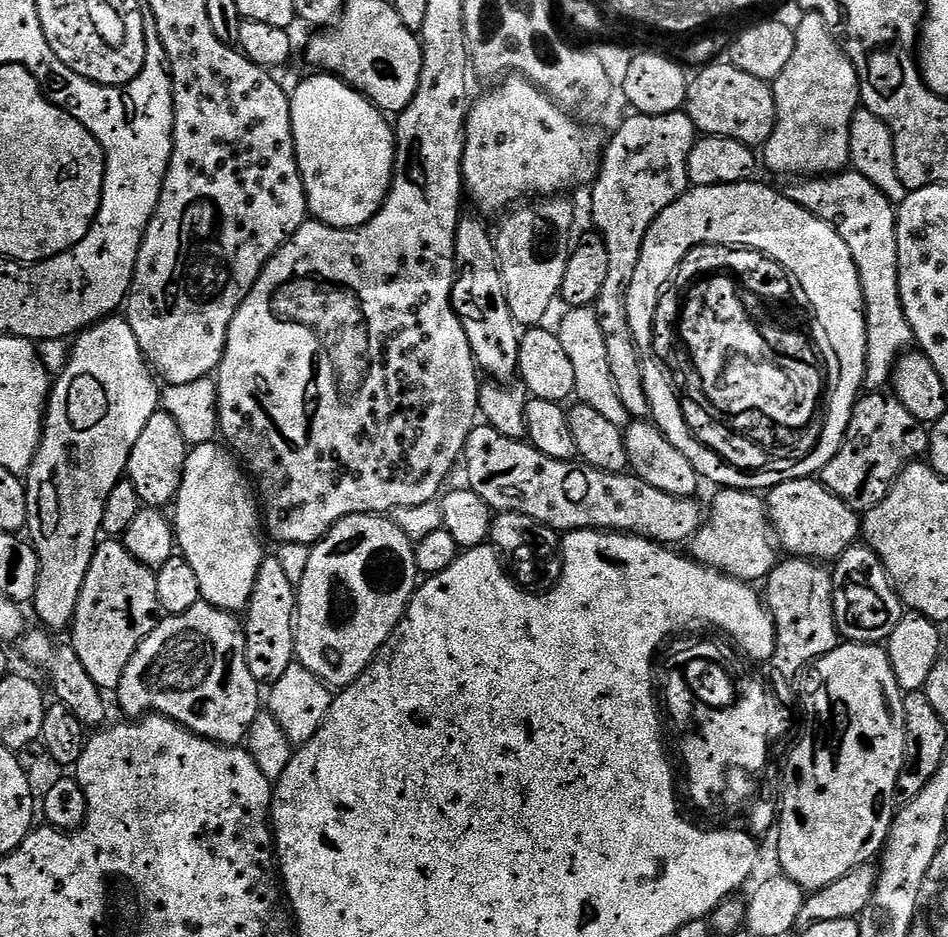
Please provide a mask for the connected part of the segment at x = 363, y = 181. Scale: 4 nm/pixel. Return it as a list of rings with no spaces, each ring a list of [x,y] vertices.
[[[312,74],[291,93],[292,133],[296,161],[308,199],[308,212],[322,224],[332,228],[360,228],[376,217],[388,191],[392,189],[392,174],[396,171],[396,133],[389,117],[367,96],[331,74]]]

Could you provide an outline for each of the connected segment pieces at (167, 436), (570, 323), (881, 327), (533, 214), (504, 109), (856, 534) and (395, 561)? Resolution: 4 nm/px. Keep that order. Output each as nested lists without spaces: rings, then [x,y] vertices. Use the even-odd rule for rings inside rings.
[[[157,410],[149,415],[149,422],[138,442],[130,452],[127,479],[131,480],[134,490],[138,490],[138,498],[145,508],[167,509],[167,504],[180,492],[180,483],[184,480],[184,467],[188,464],[190,445],[184,440],[178,422],[169,412]]]
[[[595,307],[568,308],[560,320],[558,335],[562,342],[562,350],[570,357],[574,366],[574,393],[579,403],[590,406],[590,410],[598,410],[602,418],[614,422],[614,426],[625,429],[630,423],[626,406],[622,406],[622,398],[618,398],[618,386],[614,386],[614,374],[610,374],[610,358],[606,358],[606,338],[602,338],[602,326],[598,326]]]
[[[854,170],[837,172],[835,176],[800,178],[786,189],[788,199],[826,222],[846,242],[850,258],[858,270],[864,299],[866,318],[866,374],[865,385],[880,390],[891,381],[896,364],[914,341],[910,322],[902,310],[898,294],[898,238],[896,237],[896,208],[870,182]]]
[[[548,198],[529,204],[532,204],[529,208],[517,207],[494,239],[510,314],[517,325],[540,326],[545,323],[552,303],[557,303],[562,278],[566,278],[570,243],[564,231],[572,224],[572,204],[568,198]]]
[[[519,74],[497,83],[493,88],[496,89],[469,107],[468,121],[464,127],[464,192],[467,199],[469,196],[476,203],[477,213],[500,212],[507,204],[520,202],[515,200],[523,196],[544,198],[549,194],[568,194],[571,188],[580,188],[583,184],[588,186],[595,181],[606,144],[605,137],[600,137],[592,129],[595,127],[569,116],[543,88],[536,87],[531,80]]]
[[[819,479],[787,480],[770,489],[766,496],[768,519],[781,549],[789,557],[817,562],[835,562],[862,536],[862,520],[842,498],[838,498]]]
[[[384,514],[347,516],[328,529],[327,534],[317,544],[311,545],[310,563],[306,565],[306,570],[302,574],[302,582],[298,585],[296,594],[296,660],[306,670],[310,670],[310,674],[314,674],[319,680],[324,681],[329,686],[347,686],[352,684],[372,665],[373,658],[379,654],[380,647],[392,637],[392,632],[399,626],[400,620],[404,617],[404,611],[408,609],[408,603],[411,602],[412,595],[416,593],[418,569],[416,566],[414,540],[411,540],[394,521],[388,519],[392,518]]]

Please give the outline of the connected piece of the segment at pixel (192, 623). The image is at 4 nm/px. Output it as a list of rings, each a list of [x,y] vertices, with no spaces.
[[[201,602],[190,610],[186,610],[186,614],[168,616],[157,623],[156,629],[138,646],[134,658],[130,658],[130,662],[122,674],[122,682],[118,689],[118,695],[120,695],[120,708],[128,715],[125,717],[143,718],[149,714],[165,716],[167,720],[181,724],[183,728],[188,729],[189,732],[193,732],[195,736],[202,737],[203,740],[212,740],[216,744],[236,746],[247,737],[255,716],[262,711],[262,692],[260,696],[260,691],[262,691],[262,685],[260,681],[254,678],[254,674],[250,674],[250,666],[246,662],[246,638],[244,637],[241,621],[233,613],[224,612],[221,608],[215,608],[213,604]]]

